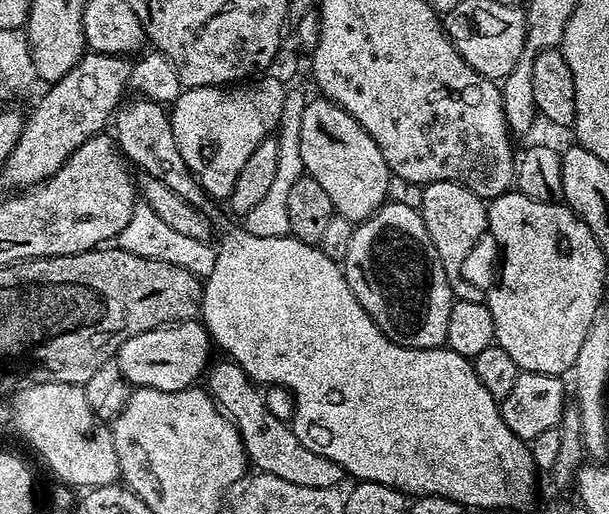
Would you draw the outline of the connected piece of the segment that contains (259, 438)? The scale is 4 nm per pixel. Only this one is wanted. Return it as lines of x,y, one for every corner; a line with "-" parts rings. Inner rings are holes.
223,361
211,363
206,374
206,389
239,432
249,463
259,473
279,476
281,480
290,480
290,484
327,490
339,487
339,482
346,478
344,469
334,464
334,460
326,460
326,456
310,452
310,448
306,448
298,440
298,436
294,436
291,425
272,414
271,408
260,395
261,387
249,378
247,372
234,361

